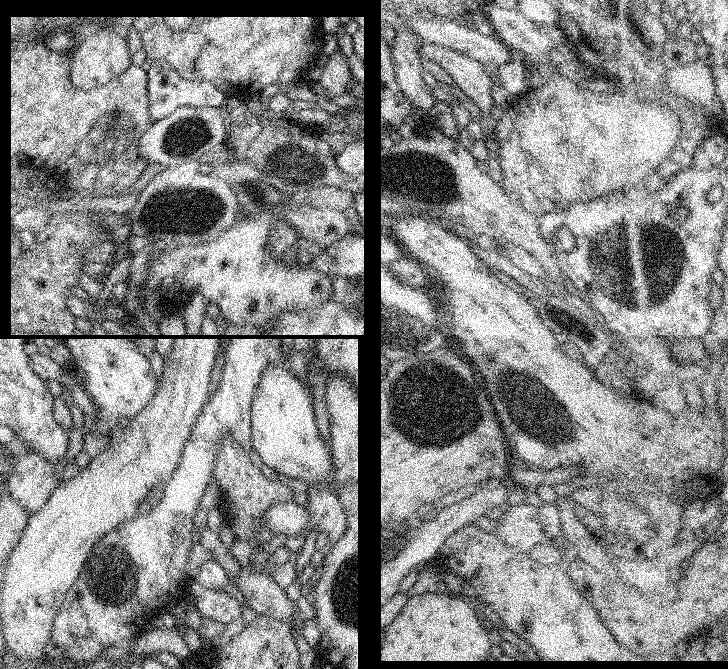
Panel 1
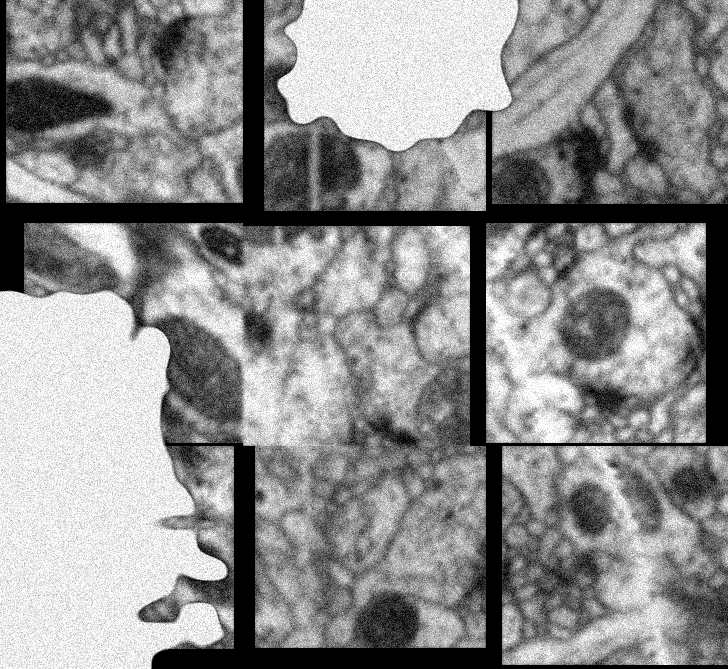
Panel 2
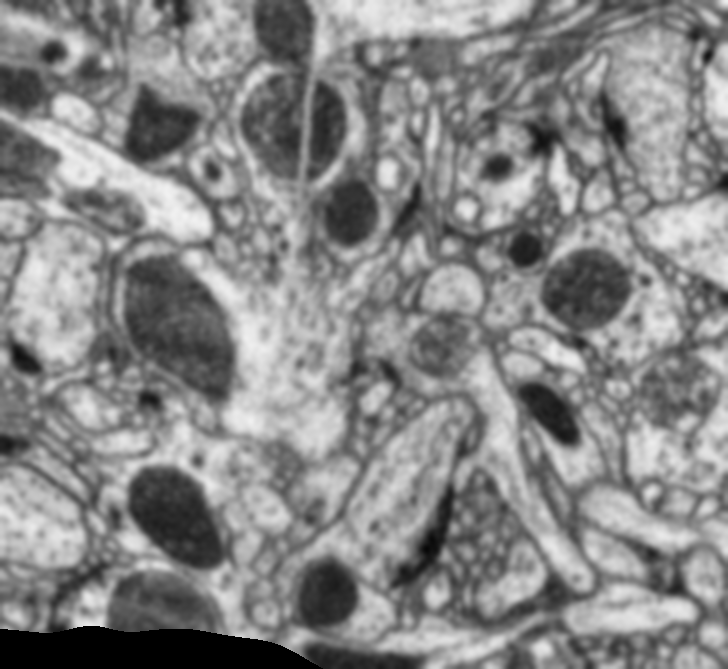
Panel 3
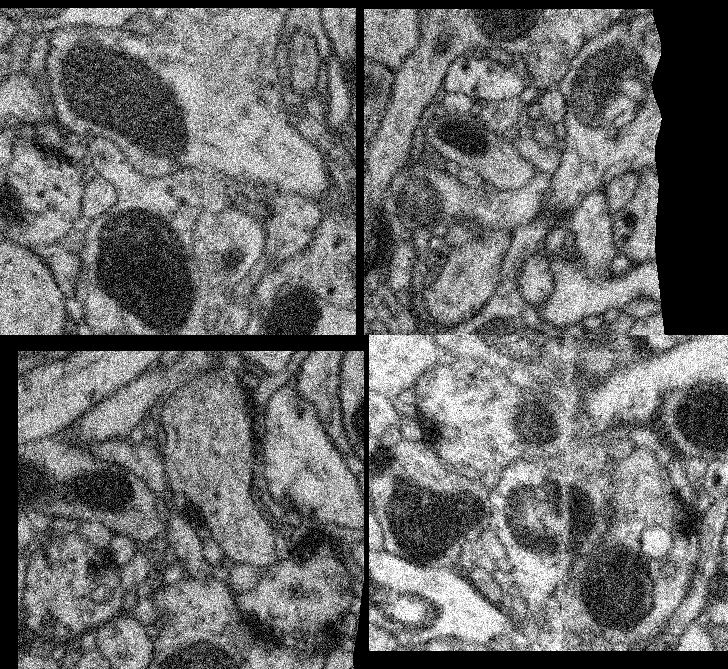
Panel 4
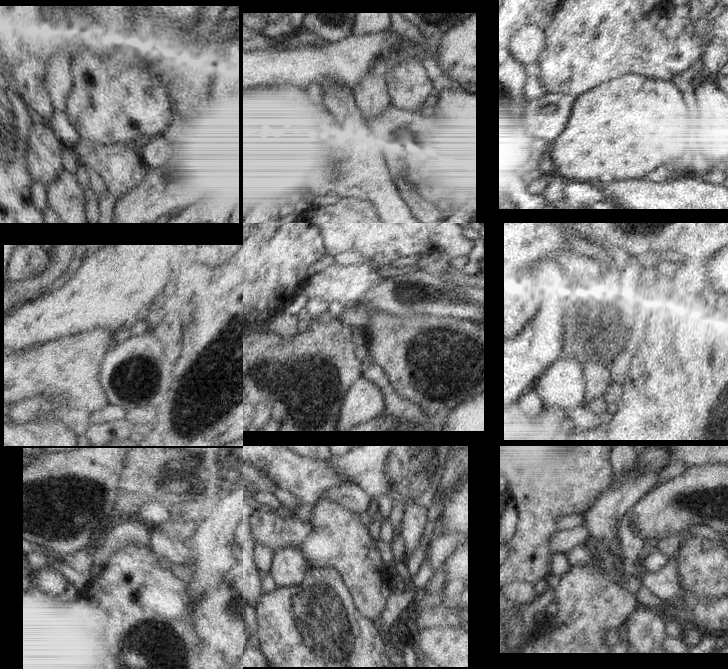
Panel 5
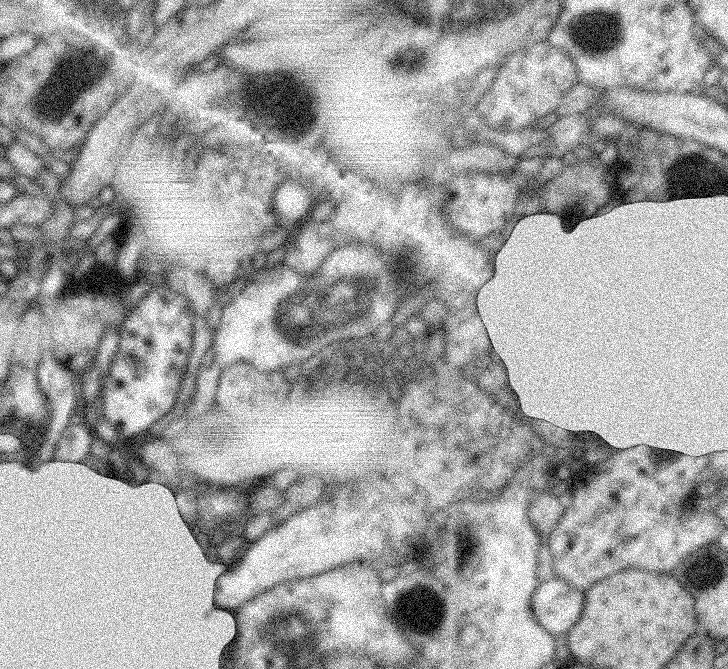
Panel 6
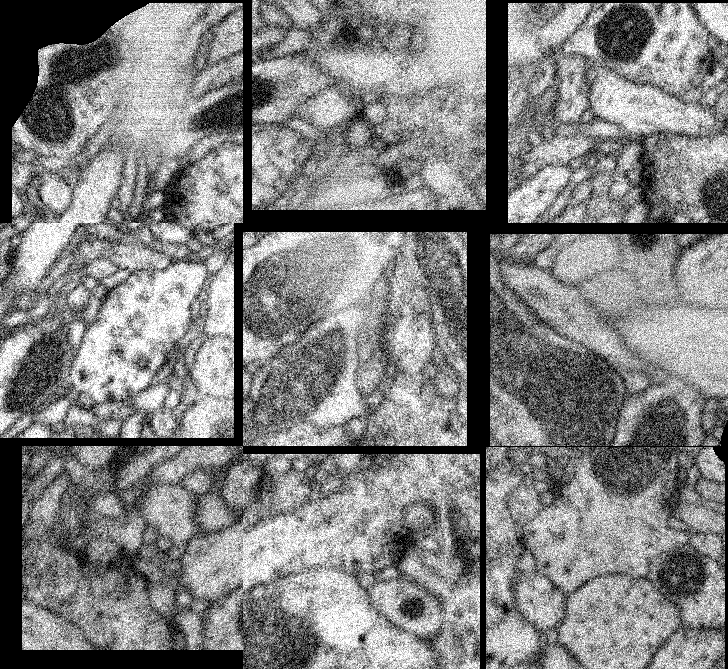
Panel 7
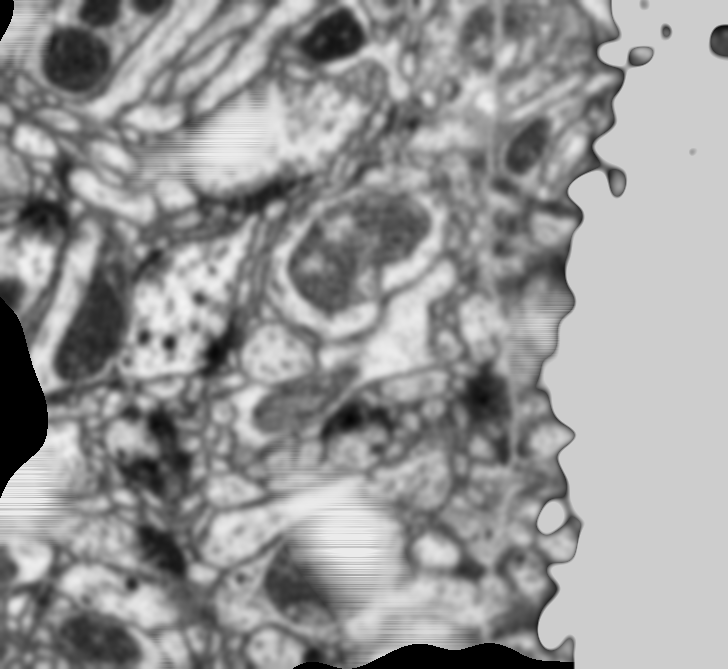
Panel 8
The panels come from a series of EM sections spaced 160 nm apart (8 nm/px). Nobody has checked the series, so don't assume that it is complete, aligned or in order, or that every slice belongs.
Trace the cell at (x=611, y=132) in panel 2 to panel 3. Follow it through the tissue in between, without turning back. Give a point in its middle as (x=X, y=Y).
(x=592, y=82)

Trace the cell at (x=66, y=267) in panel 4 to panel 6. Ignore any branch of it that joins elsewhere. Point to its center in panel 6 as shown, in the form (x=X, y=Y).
(x=558, y=605)

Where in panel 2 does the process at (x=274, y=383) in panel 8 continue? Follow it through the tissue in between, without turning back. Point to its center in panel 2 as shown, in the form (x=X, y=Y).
(x=449, y=328)

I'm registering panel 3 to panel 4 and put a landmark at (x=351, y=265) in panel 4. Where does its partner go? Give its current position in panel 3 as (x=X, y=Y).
(x=389, y=552)

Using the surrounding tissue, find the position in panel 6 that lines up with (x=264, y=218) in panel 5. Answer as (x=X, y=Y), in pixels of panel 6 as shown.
(x=547, y=474)

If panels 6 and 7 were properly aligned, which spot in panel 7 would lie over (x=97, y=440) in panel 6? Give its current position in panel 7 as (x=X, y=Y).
(x=83, y=408)

